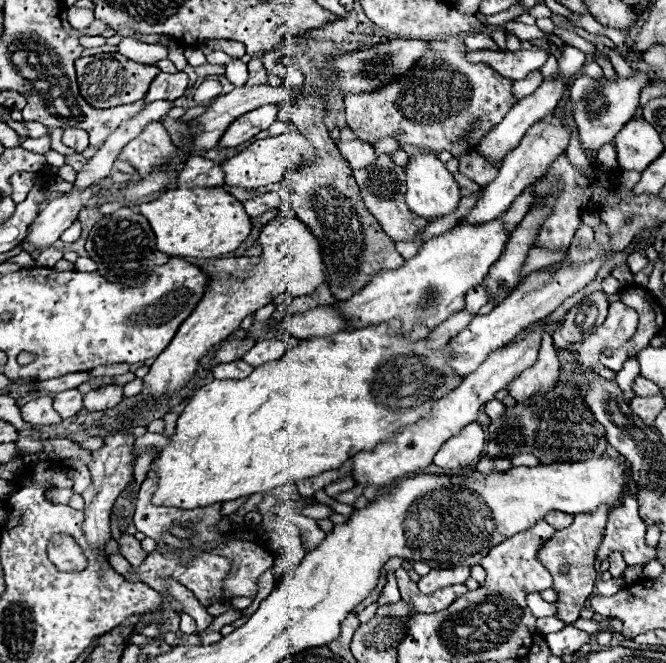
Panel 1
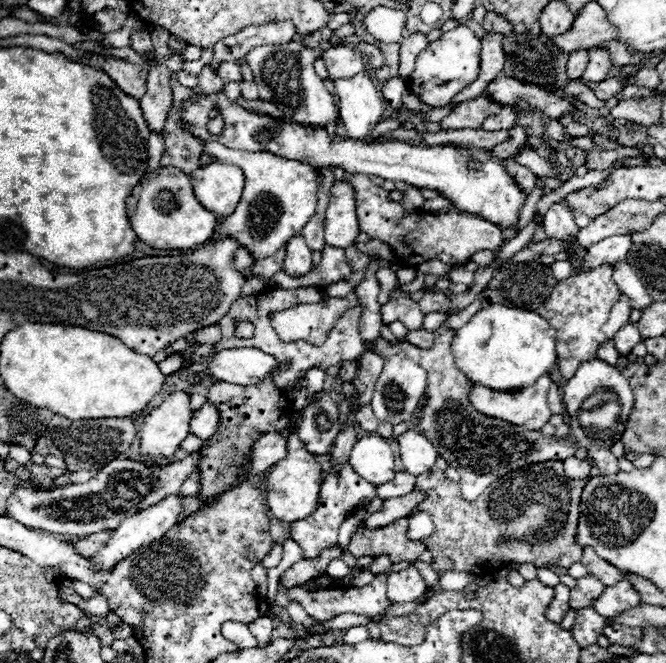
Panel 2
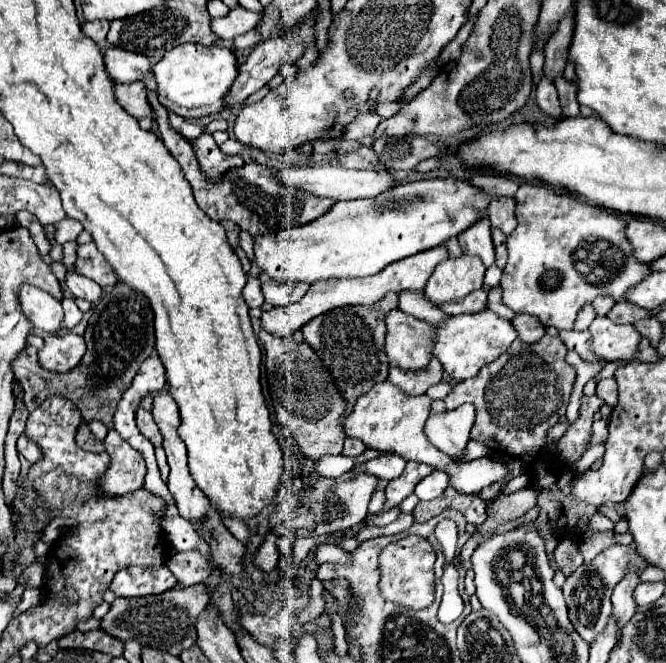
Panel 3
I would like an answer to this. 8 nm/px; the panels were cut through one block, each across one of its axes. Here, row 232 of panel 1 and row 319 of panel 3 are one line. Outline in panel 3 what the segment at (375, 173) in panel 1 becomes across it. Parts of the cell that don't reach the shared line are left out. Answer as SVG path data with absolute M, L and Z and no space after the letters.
M392 310L386 316L386 328L386 354L390 364L402 370L426 370L434 328L400 310Z

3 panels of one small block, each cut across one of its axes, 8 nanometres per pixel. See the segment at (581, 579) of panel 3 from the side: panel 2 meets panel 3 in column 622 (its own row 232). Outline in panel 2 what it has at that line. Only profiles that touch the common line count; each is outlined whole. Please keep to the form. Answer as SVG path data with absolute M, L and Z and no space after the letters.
M562 200L550 206L550 210L544 214L542 226L544 226L548 238L558 238L558 240L566 240L578 232L574 214L572 214L570 206L566 206Z

